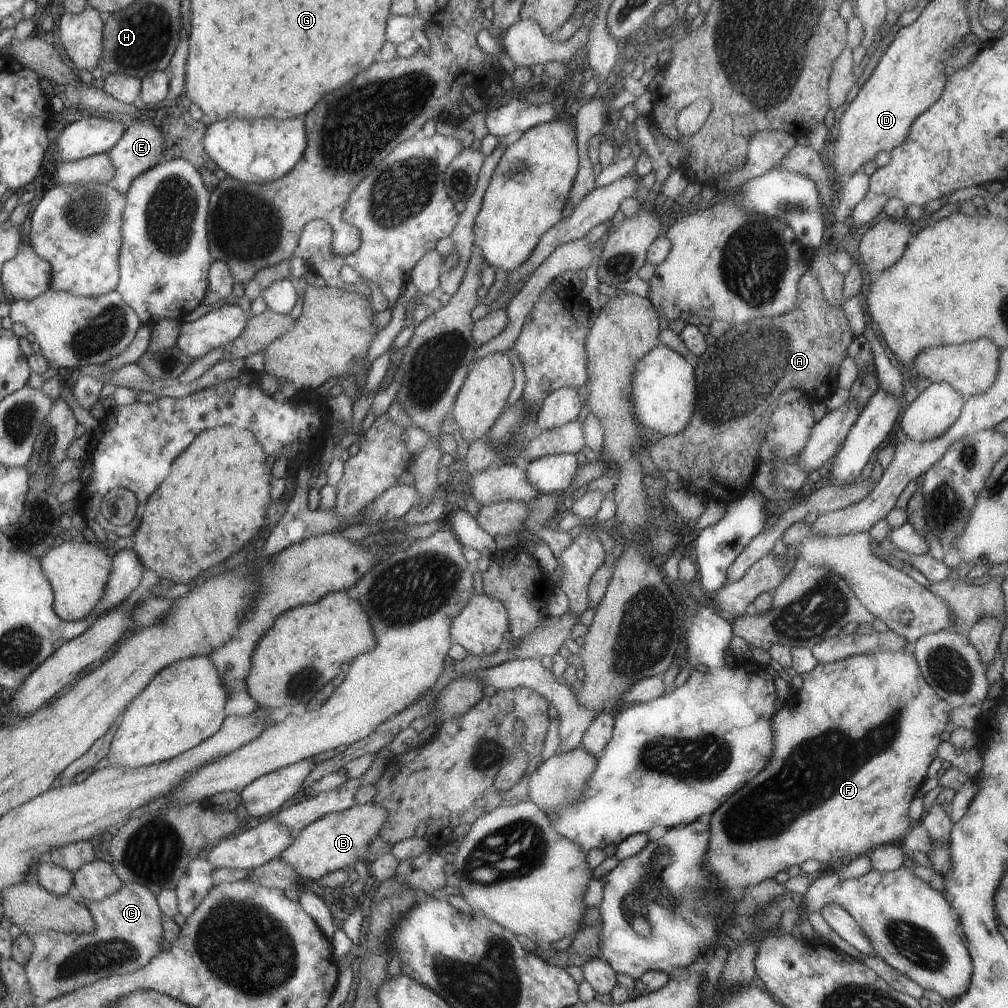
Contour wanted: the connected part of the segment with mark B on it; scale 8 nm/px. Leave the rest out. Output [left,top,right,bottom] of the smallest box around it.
[278,802,386,882]

